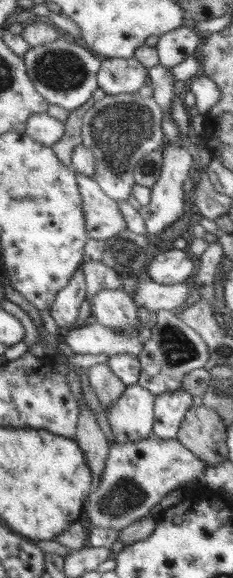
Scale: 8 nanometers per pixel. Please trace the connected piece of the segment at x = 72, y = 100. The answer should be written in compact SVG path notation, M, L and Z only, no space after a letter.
M61 37L43 46L31 47L22 60L35 90L39 91L49 105L59 106L70 112L77 110L99 88L96 77L102 58L89 52L82 43L74 43L69 38Z

